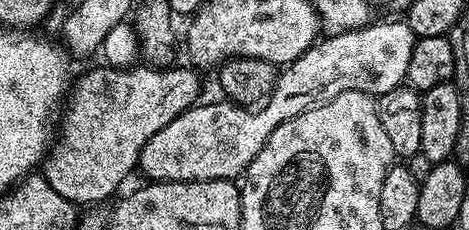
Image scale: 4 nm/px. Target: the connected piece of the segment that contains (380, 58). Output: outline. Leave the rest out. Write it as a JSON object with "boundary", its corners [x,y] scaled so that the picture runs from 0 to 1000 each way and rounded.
{"boundary":[[[855,78],[789,96],[774,122],[687,170],[593,309],[582,400],[554,461],[522,465],[465,426],[456,452],[422,443],[382,513],[356,530],[305,635],[299,743],[309,743],[326,791],[512,770],[584,565],[657,470],[706,443],[727,400],[778,400],[802,426],[857,378],[889,170]]]}

